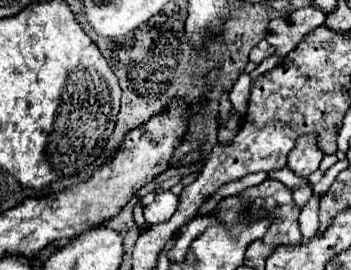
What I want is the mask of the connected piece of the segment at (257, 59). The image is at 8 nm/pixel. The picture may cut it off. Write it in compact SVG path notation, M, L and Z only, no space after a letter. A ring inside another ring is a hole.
M260 41L254 49L252 49L252 53L250 53L250 61L254 61L256 65L258 63L262 63L262 59L266 59L266 57L270 57L274 53L274 47L268 43L268 41Z

